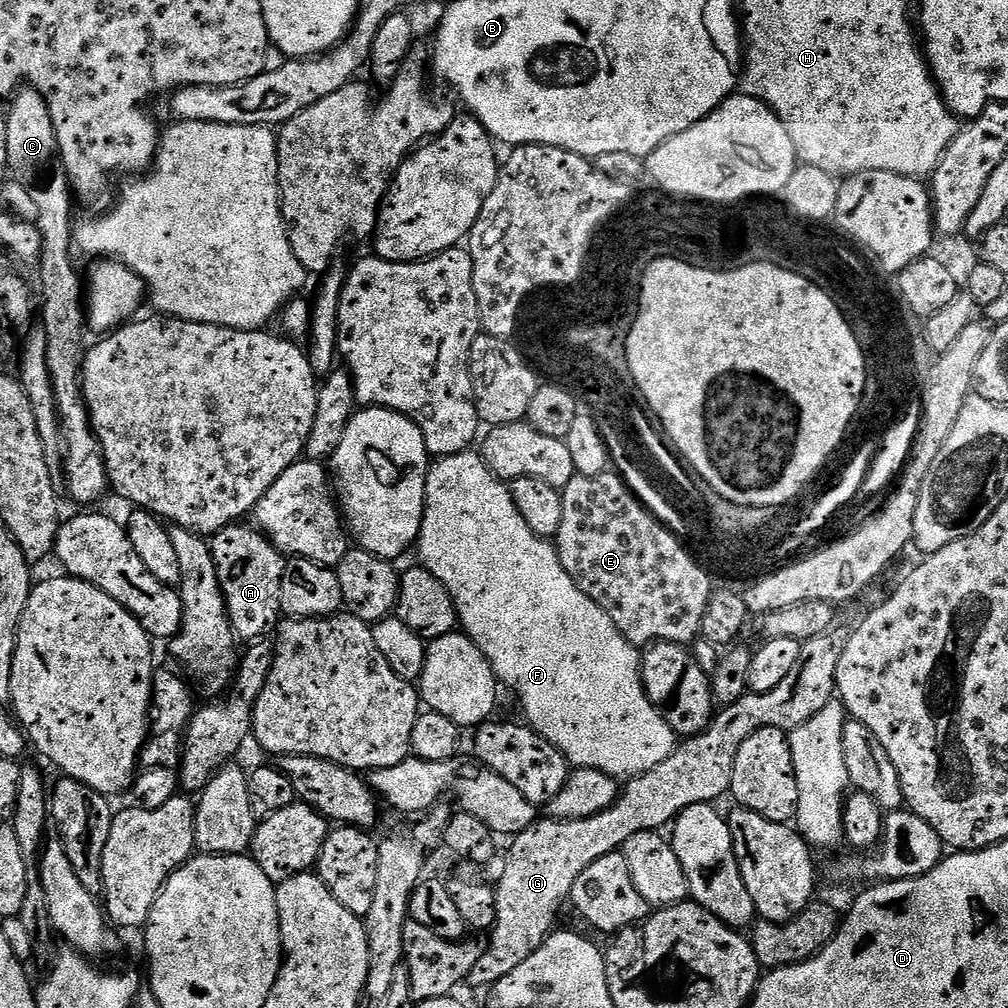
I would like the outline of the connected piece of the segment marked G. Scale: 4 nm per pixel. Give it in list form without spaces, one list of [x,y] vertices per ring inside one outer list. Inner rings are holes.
[[[825,634],[823,636],[816,636],[812,640],[803,641],[802,647],[800,649],[800,664],[794,669],[790,670],[790,674],[786,674],[786,678],[782,680],[782,686],[778,686],[774,690],[769,692],[753,692],[749,691],[747,694],[740,697],[739,700],[736,700],[734,703],[727,706],[721,707],[719,709],[718,715],[713,719],[712,723],[708,725],[708,729],[705,732],[700,733],[699,736],[689,736],[683,742],[677,743],[675,752],[670,754],[670,758],[666,758],[666,762],[662,762],[658,766],[654,766],[654,770],[649,772],[643,772],[640,776],[633,776],[627,781],[628,784],[623,785],[622,791],[619,793],[619,796],[616,799],[616,802],[611,805],[611,807],[606,810],[602,810],[598,814],[594,814],[590,818],[582,818],[581,820],[557,820],[555,818],[544,818],[537,819],[536,823],[531,824],[526,830],[517,832],[514,839],[511,841],[512,849],[508,852],[508,861],[504,864],[504,873],[500,876],[500,881],[495,881],[494,887],[496,890],[496,909],[498,910],[498,918],[496,919],[496,924],[490,930],[490,935],[487,937],[488,940],[488,949],[481,951],[477,958],[477,961],[474,964],[474,968],[470,970],[468,975],[467,983],[469,985],[473,984],[476,988],[484,988],[483,990],[491,989],[492,985],[496,984],[502,978],[506,978],[506,974],[514,974],[514,969],[517,966],[522,966],[522,962],[526,962],[526,958],[530,958],[530,954],[534,954],[534,950],[538,950],[538,946],[542,946],[542,942],[546,942],[546,938],[551,936],[554,931],[554,925],[552,923],[556,920],[556,915],[560,912],[560,907],[563,904],[566,904],[566,901],[571,897],[572,887],[574,882],[578,882],[578,878],[582,874],[582,870],[586,870],[586,866],[590,866],[594,862],[598,862],[598,858],[602,858],[606,854],[611,852],[618,852],[623,849],[624,843],[627,842],[630,838],[634,838],[634,834],[639,832],[655,832],[657,830],[663,829],[663,824],[665,826],[671,825],[675,821],[676,817],[680,813],[685,812],[690,806],[695,804],[712,804],[716,802],[716,799],[719,798],[723,792],[727,793],[732,787],[732,775],[734,774],[734,758],[738,758],[738,750],[742,746],[742,742],[746,742],[746,738],[750,738],[750,734],[754,734],[760,728],[783,728],[785,730],[791,730],[802,726],[806,722],[810,722],[810,718],[814,718],[816,714],[827,704],[830,703],[832,699],[837,695],[836,690],[836,675],[838,674],[838,662],[842,658],[842,650],[844,649],[843,643],[831,640],[831,635]]]

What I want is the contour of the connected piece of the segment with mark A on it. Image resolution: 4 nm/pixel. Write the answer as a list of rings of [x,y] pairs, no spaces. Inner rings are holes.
[[[247,524],[228,525],[211,539],[212,553],[218,570],[228,614],[237,635],[248,634],[259,639],[267,629],[279,625],[284,610],[284,576],[287,557],[268,539],[262,530]]]

